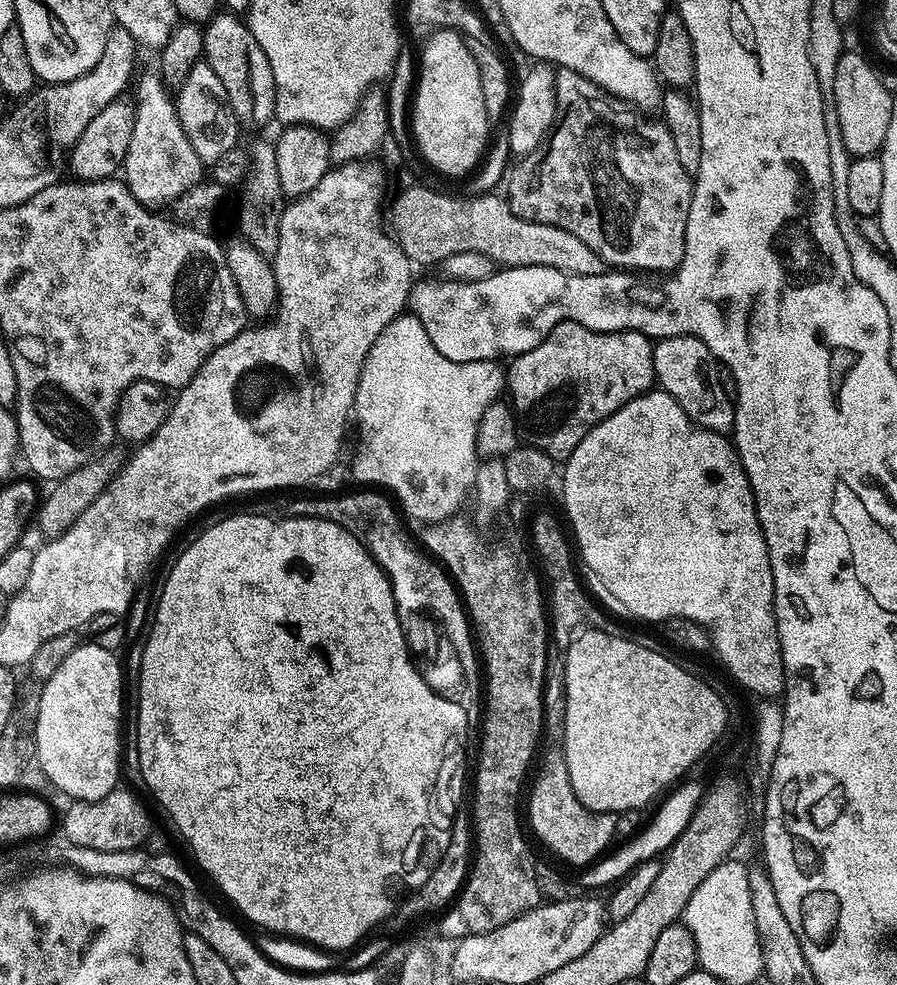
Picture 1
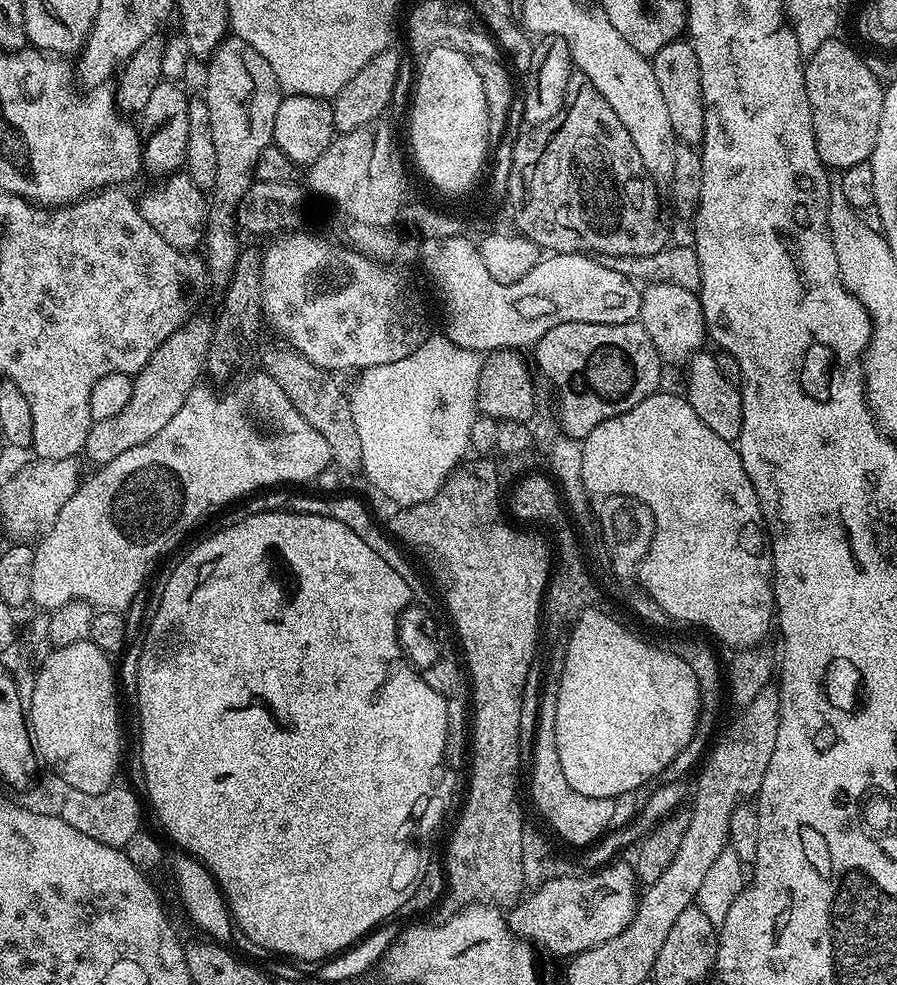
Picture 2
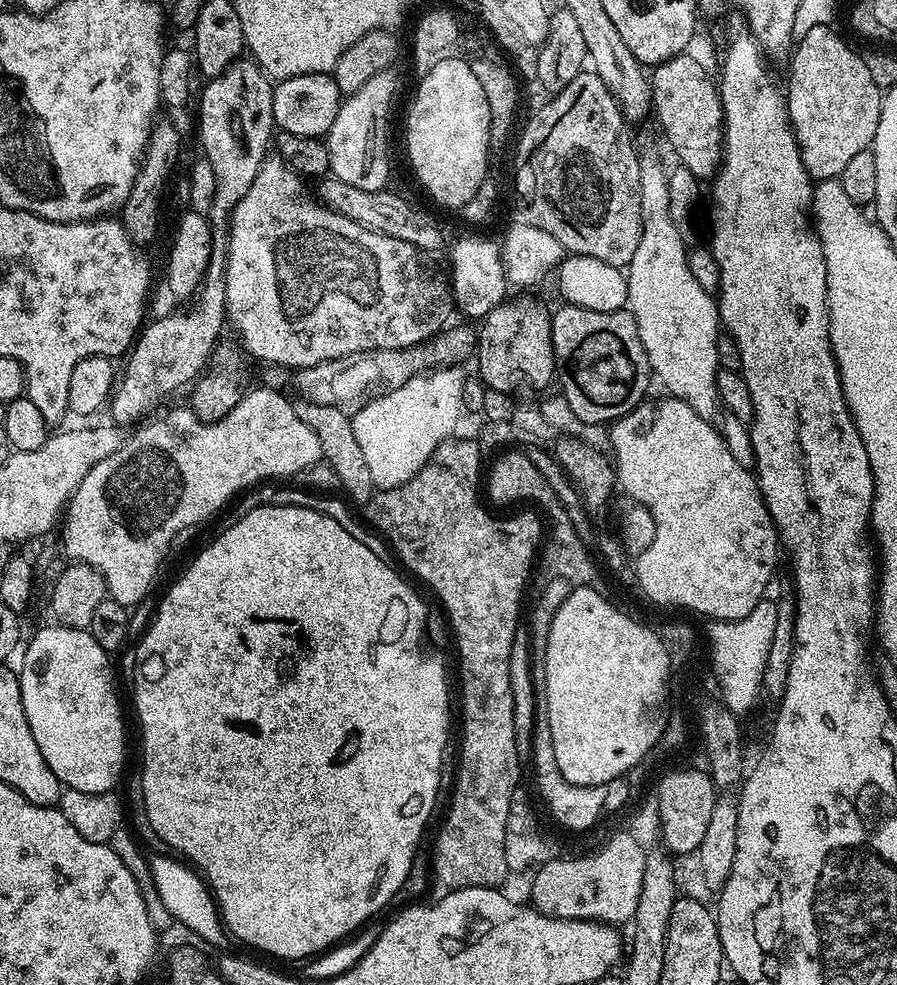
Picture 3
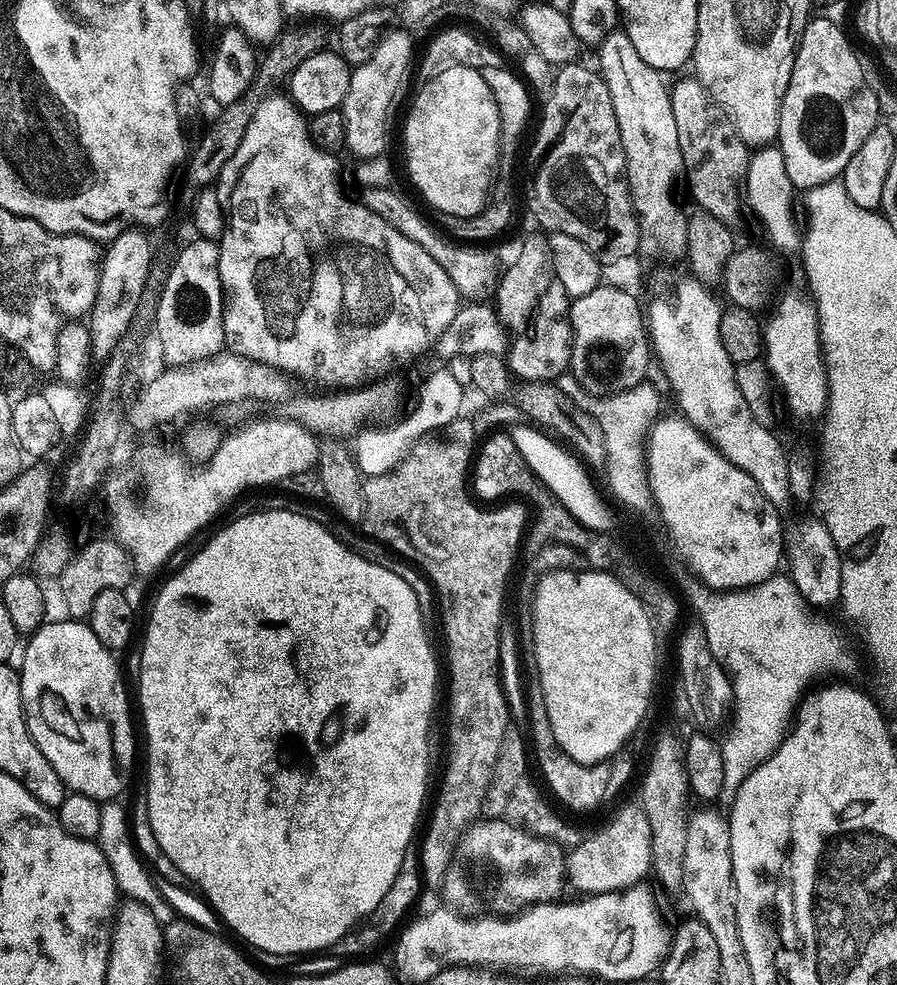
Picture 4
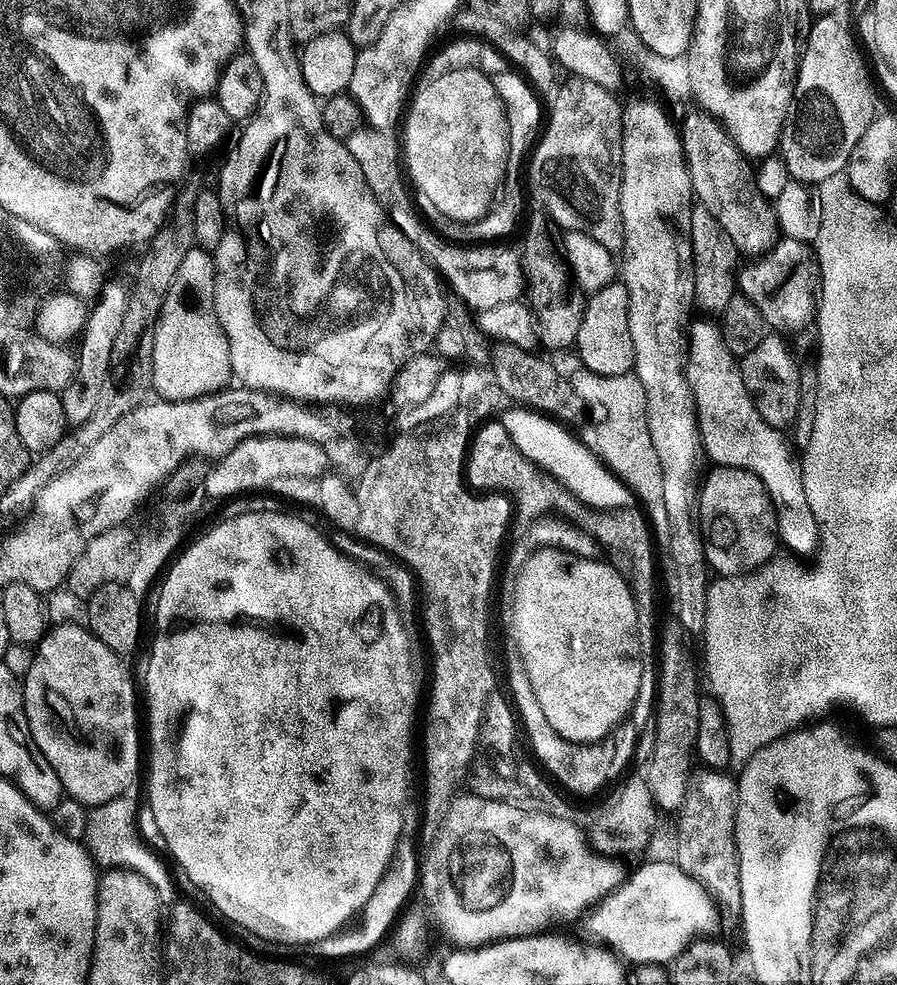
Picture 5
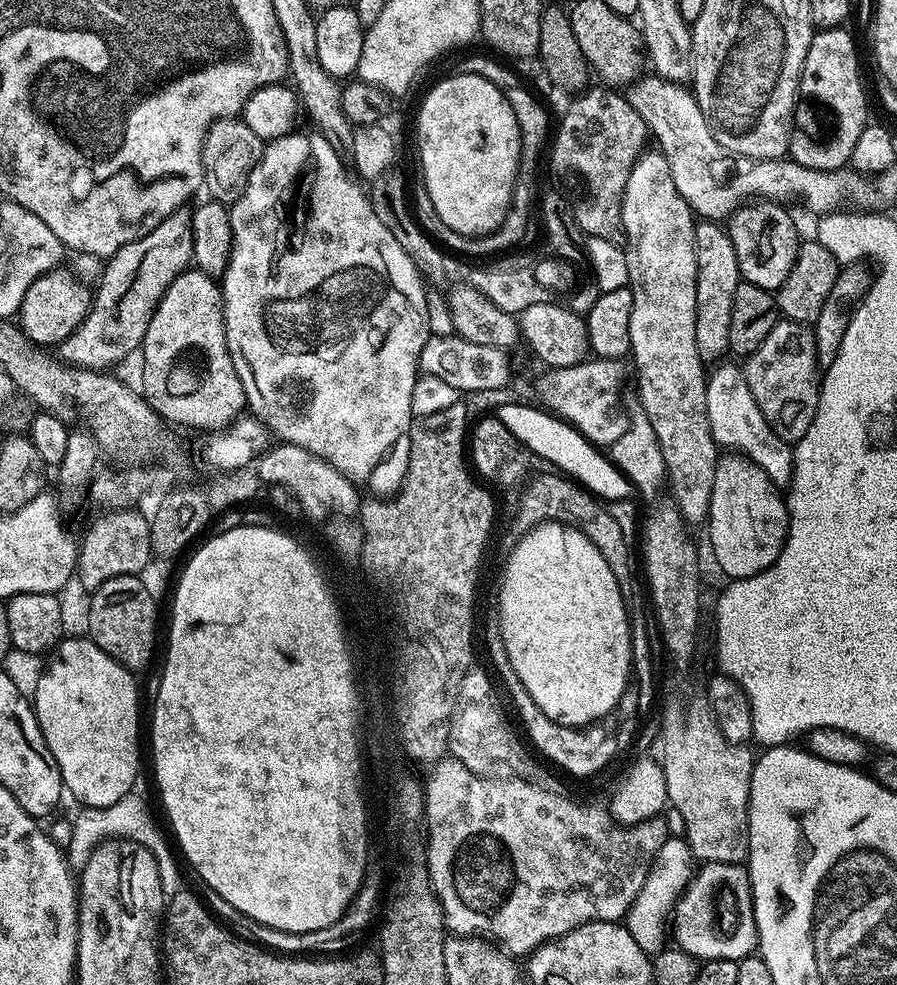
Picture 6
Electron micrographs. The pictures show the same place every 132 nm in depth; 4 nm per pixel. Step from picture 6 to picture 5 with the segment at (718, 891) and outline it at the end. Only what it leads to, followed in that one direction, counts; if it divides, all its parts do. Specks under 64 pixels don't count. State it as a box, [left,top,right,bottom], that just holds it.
[590,859,720,966]

